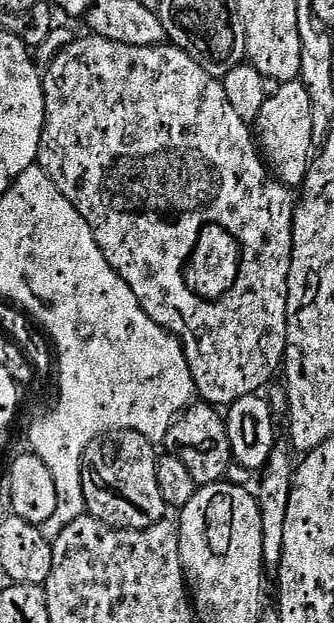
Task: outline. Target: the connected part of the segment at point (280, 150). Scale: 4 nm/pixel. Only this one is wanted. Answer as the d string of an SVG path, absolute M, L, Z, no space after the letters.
M296 80L276 85L268 93L261 112L255 118L253 130L257 135L258 149L266 165L273 171L274 177L284 186L302 187L309 165L309 155L307 156L309 115L307 93L303 83Z

